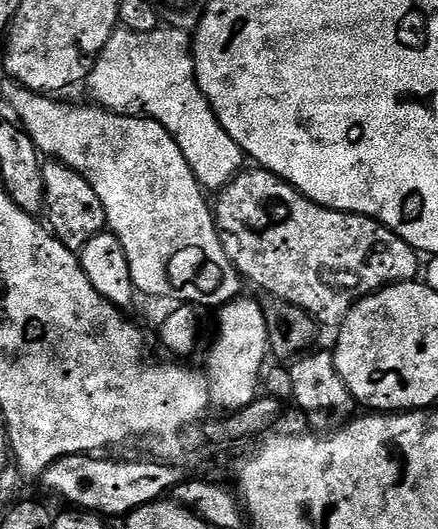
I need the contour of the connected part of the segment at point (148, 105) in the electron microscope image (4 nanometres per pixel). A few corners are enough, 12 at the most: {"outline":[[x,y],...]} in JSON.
{"outline":[[119,28],[88,86],[101,108],[150,117],[203,190],[243,172],[194,74],[185,29]]}

